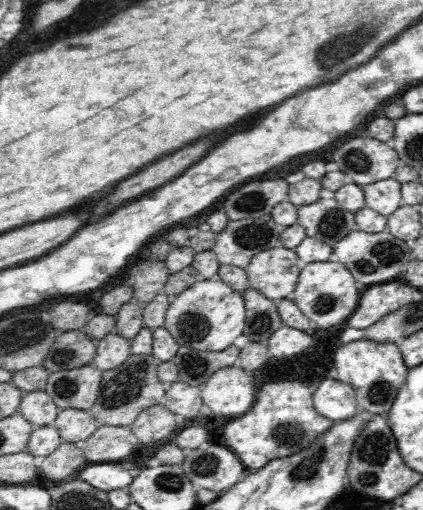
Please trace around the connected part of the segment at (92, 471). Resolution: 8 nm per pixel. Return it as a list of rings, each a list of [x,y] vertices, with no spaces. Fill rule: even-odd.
[[[90,463],[78,476],[106,494],[108,490],[125,489],[133,481],[129,468],[126,470],[122,464]]]

